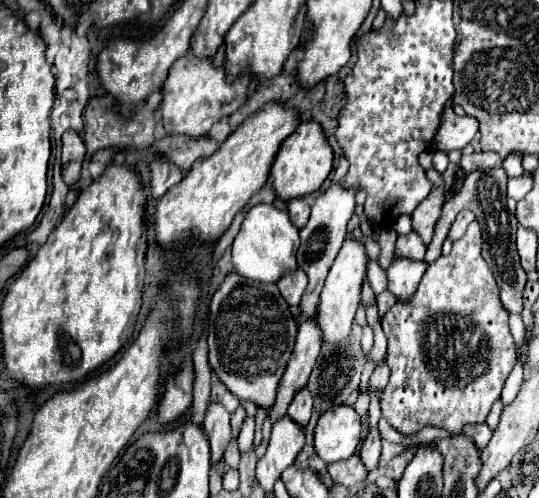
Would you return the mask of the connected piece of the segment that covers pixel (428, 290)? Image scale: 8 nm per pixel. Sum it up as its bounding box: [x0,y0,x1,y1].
[380,222,516,434]

